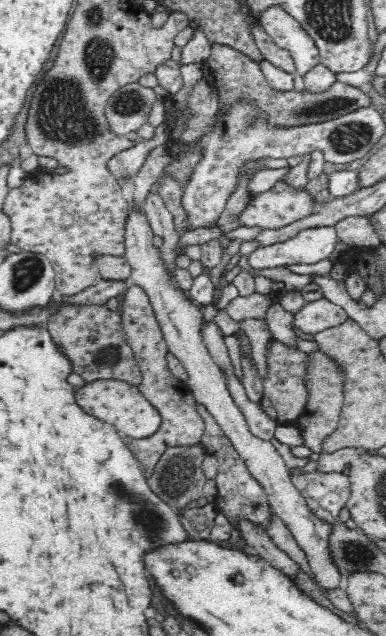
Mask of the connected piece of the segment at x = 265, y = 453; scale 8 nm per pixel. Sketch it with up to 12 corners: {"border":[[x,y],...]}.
{"border":[[128,204],[124,257],[187,386],[219,423],[327,594],[344,577],[273,444],[251,433],[188,298]]}

